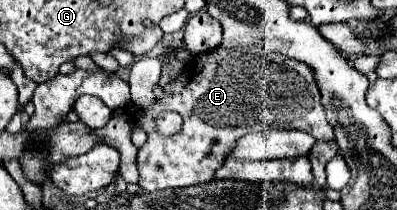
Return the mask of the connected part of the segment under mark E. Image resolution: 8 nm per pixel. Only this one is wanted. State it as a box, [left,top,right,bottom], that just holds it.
[124,45,334,191]

